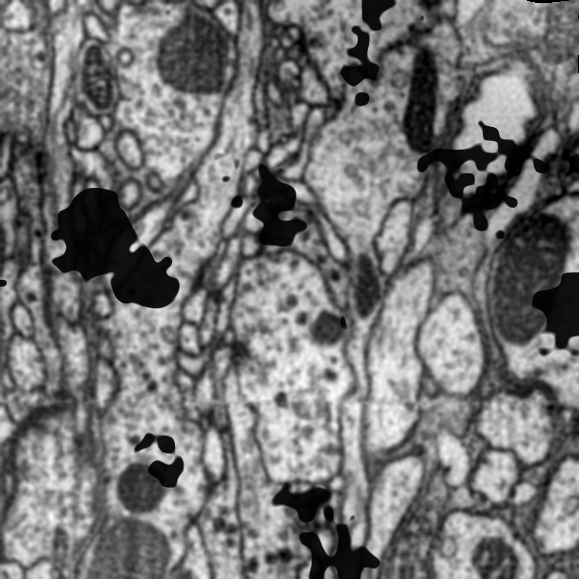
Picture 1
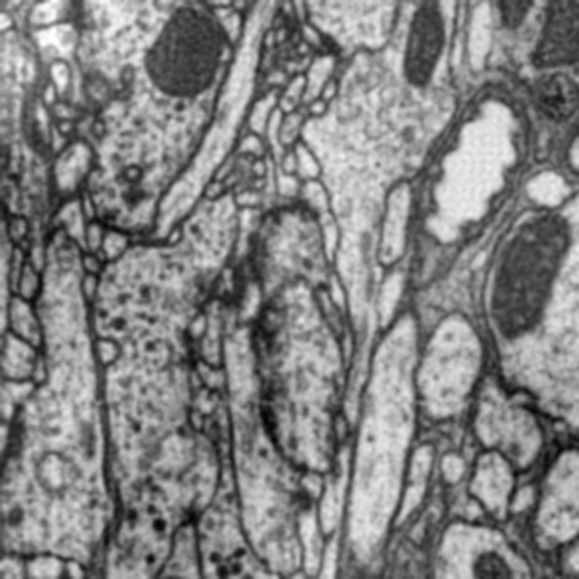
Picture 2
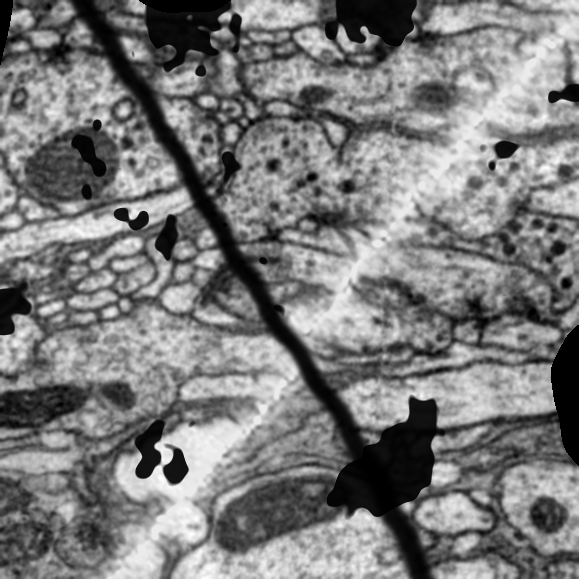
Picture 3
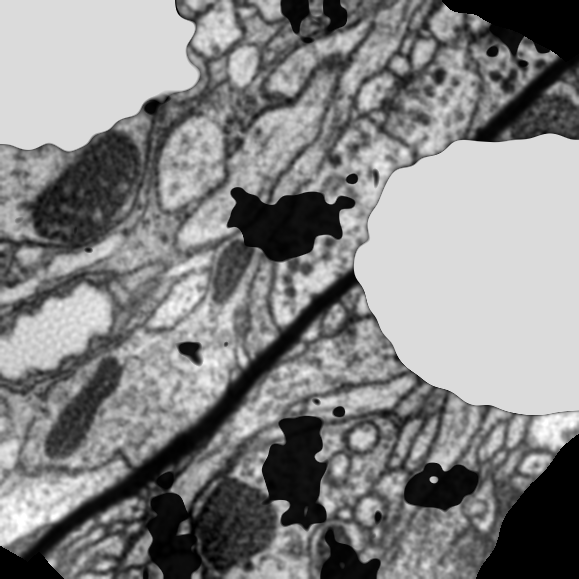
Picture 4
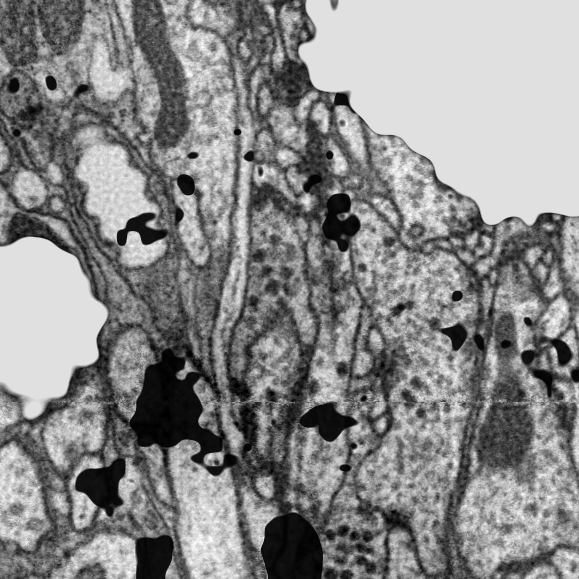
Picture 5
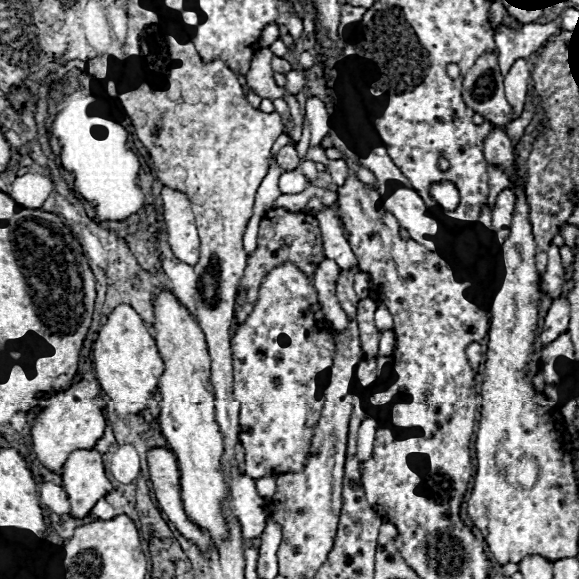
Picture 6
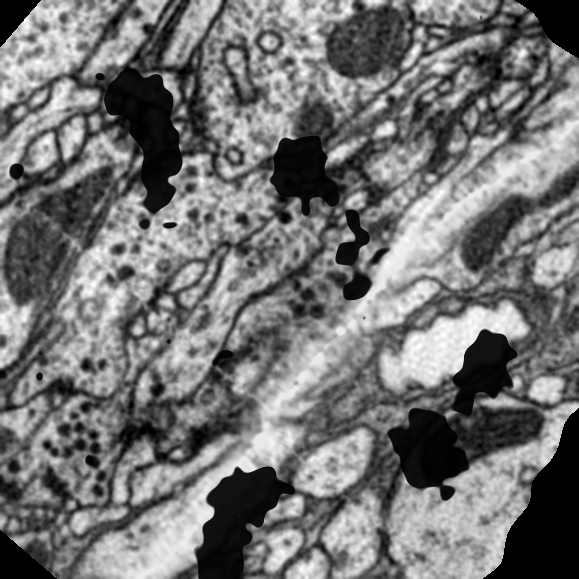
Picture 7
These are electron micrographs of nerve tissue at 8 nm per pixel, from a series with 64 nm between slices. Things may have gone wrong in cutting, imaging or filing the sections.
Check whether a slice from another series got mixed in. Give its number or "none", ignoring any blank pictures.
none

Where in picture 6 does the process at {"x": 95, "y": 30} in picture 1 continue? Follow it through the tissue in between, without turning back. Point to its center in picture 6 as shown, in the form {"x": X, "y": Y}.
{"x": 497, "y": 13}

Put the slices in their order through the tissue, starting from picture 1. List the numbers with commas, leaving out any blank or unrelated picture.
1, 4, 6, 2, 3, 5, 7

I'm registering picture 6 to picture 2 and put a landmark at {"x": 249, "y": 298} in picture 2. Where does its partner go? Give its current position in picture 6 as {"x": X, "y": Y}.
{"x": 329, "y": 298}

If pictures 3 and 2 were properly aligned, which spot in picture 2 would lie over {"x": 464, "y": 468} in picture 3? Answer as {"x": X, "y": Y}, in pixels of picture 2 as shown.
{"x": 446, "y": 492}

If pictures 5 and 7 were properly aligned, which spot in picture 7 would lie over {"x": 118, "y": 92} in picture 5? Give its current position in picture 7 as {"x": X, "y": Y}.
{"x": 542, "y": 257}

